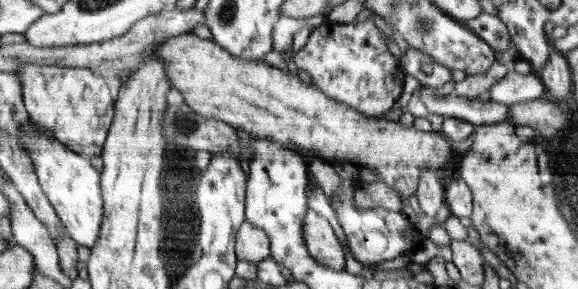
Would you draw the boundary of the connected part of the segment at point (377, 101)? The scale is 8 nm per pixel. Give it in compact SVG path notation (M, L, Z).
M372 17L347 25L324 22L314 29L305 47L292 60L298 69L309 73L312 83L326 96L366 116L383 117L385 109L395 109L395 103L403 91L405 73L399 61L389 53L387 43Z

